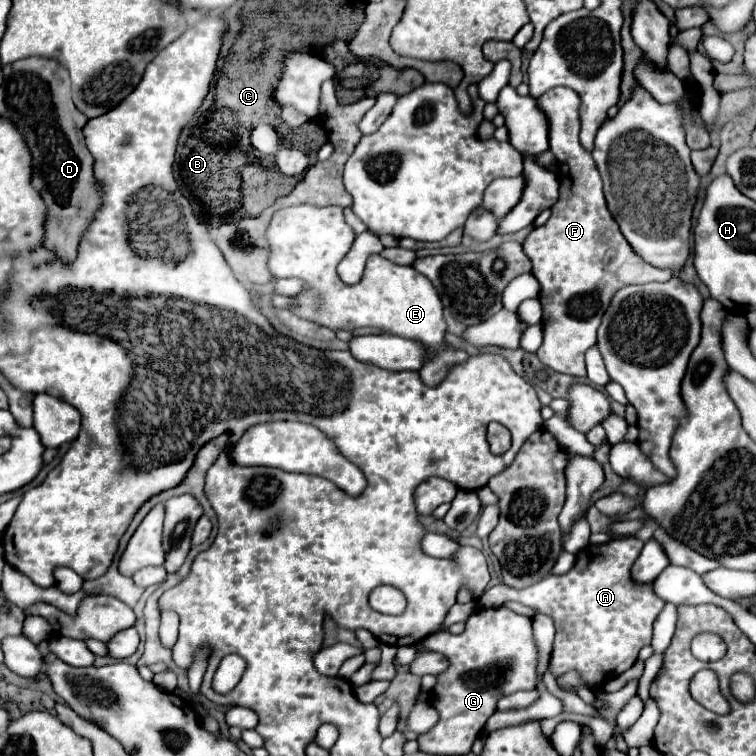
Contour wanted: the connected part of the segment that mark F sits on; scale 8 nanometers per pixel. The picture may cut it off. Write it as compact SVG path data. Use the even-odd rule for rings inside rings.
M557 86L547 90L541 98L541 108L545 110L549 118L549 144L551 152L555 154L559 162L559 200L551 208L551 218L535 228L527 240L523 242L525 254L533 262L533 276L541 284L541 304L543 304L543 344L537 350L539 360L561 374L569 376L585 376L585 352L597 344L597 328L601 324L601 316L607 310L611 296L629 284L647 284L647 282L667 282L671 278L669 270L659 270L641 260L627 240L623 240L623 234L619 232L617 222L613 220L605 196L603 196L603 184L599 170L595 166L595 160L591 152L587 152L579 144L579 94L575 94L567 86Z

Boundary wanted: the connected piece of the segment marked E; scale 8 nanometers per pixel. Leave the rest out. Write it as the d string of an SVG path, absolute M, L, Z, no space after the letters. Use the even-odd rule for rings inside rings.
M313 204L283 208L273 214L273 220L267 230L267 240L271 244L269 256L271 274L275 278L301 278L307 284L307 290L294 297L293 313L301 314L334 332L377 326L391 334L405 336L409 340L417 340L429 346L431 360L425 360L423 368L419 370L420 378L429 386L439 384L453 364L465 362L469 358L465 350L459 350L457 354L447 344L443 304L429 278L415 272L413 266L397 266L381 256L371 256L367 260L361 282L353 286L341 282L335 268L345 258L355 240L355 232L343 220L343 208L339 206L319 208Z

